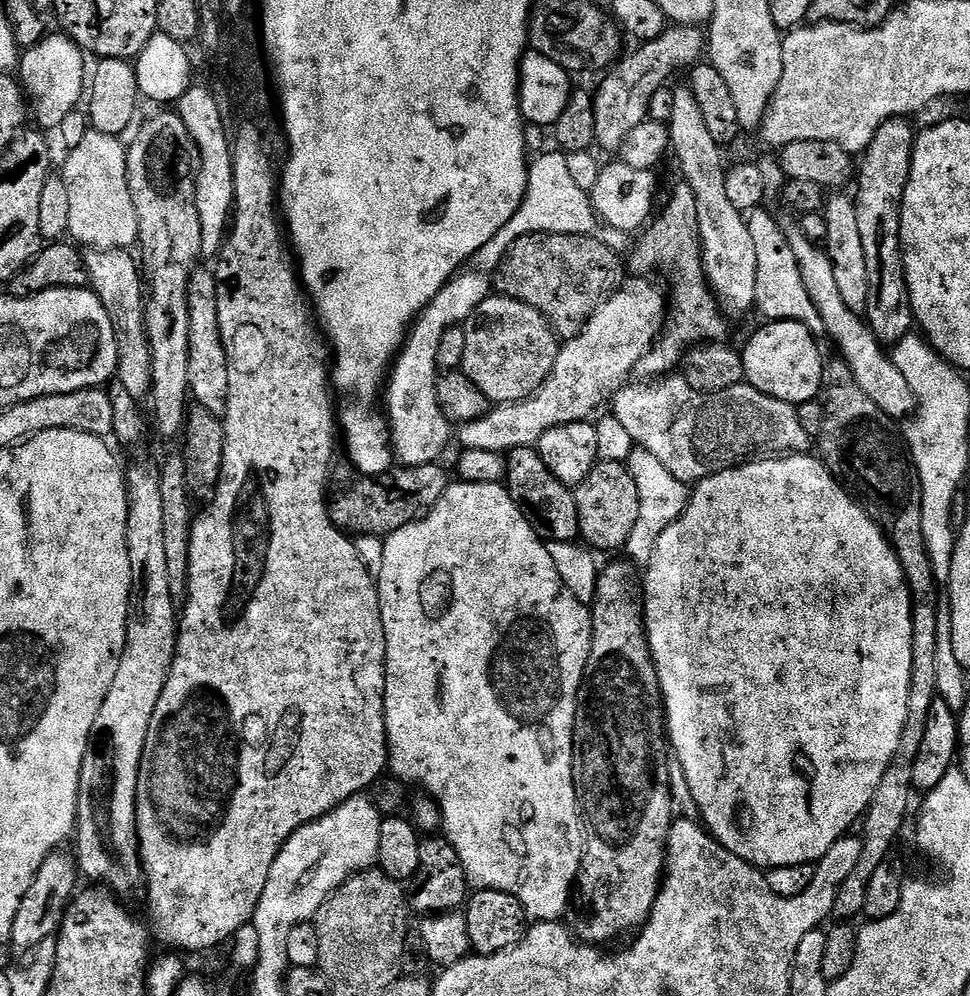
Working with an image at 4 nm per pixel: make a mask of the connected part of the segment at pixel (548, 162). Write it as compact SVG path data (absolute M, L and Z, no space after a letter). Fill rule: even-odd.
M553 150L545 156L540 156L537 160L533 159L528 165L528 184L524 188L524 200L520 203L520 208L510 218L510 222L506 222L503 228L500 228L495 237L483 248L483 255L488 255L493 262L499 261L504 253L508 250L508 245L512 244L519 236L525 236L531 232L553 232L554 234L578 234L579 236L595 236L599 235L602 243L610 249L611 252L623 254L628 248L629 233L623 232L618 228L611 226L602 227L602 221L596 215L596 211L592 209L592 201L589 195L578 186L578 182L574 182L574 178L570 178L570 170L568 169L568 156L563 151Z

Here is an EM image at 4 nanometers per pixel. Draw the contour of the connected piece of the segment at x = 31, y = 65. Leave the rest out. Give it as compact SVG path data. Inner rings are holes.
M63 34L49 35L39 44L27 49L19 57L18 75L23 91L30 97L30 104L36 107L36 120L39 127L59 129L66 114L70 114L80 103L80 95L86 92L86 76L84 80L85 53L81 52L73 40Z

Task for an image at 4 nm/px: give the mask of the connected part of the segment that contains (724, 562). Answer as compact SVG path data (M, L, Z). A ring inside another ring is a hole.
M789 454L779 458L757 458L749 463L741 464L738 468L728 468L713 476L706 477L695 485L689 495L688 505L679 516L656 539L648 560L648 573L642 576L642 607L644 610L644 631L648 634L648 645L652 651L652 661L660 679L660 692L664 696L664 714L666 731L670 741L671 751L680 759L680 768L684 771L684 780L692 791L692 800L700 807L704 815L703 823L722 848L731 851L738 858L759 866L761 869L777 868L778 866L794 866L795 864L812 864L819 862L823 855L838 839L849 831L852 823L859 821L867 812L874 798L874 790L878 790L878 782L882 782L882 774L890 766L894 754L898 750L898 742L902 738L902 726L906 722L906 710L910 698L910 662L912 661L912 603L908 597L908 584L904 581L902 566L896 553L880 527L860 509L860 505L844 490L843 483L828 471L828 465L823 459L812 454Z

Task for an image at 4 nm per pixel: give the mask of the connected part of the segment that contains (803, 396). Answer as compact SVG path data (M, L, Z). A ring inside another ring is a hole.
M773 320L765 323L765 328L760 328L748 340L748 345L742 348L744 360L744 379L752 387L762 394L778 398L787 404L801 405L819 397L825 387L824 384L824 360L820 357L820 348L817 337L813 336L806 326L802 326L793 320Z

